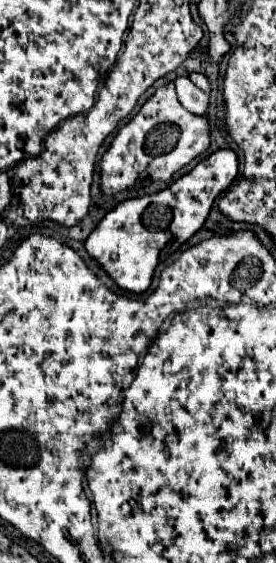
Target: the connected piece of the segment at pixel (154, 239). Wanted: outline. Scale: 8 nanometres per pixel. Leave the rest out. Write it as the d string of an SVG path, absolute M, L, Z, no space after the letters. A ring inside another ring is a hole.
M231 148L225 150L217 150L213 152L209 158L201 160L189 174L181 176L179 180L175 180L169 188L159 190L155 194L147 194L141 198L129 198L121 204L117 204L101 222L99 226L91 232L91 236L85 240L85 248L87 252L101 264L101 268L117 282L119 288L127 290L127 292L135 292L141 294L149 288L151 284L151 276L155 272L155 266L160 261L168 257L168 253L176 252L207 220L211 206L215 202L215 198L227 190L231 186L231 182L235 180L239 170L239 162L237 162L237 154ZM143 216L163 216L163 230L151 230L143 224Z

